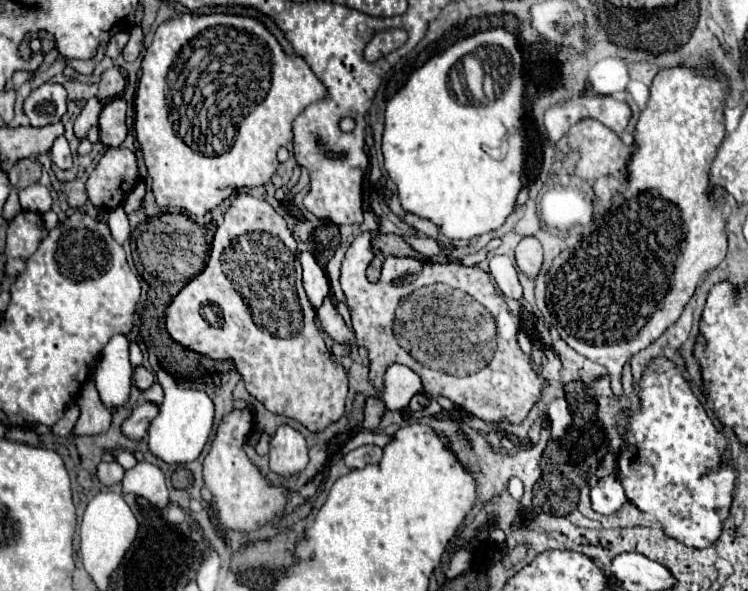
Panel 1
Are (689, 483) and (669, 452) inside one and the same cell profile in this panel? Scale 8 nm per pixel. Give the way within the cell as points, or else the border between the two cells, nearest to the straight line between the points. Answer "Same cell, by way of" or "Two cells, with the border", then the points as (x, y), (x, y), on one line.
Same cell, by way of (692, 480), (665, 465)

